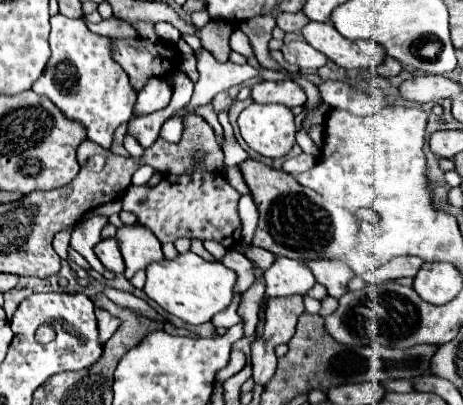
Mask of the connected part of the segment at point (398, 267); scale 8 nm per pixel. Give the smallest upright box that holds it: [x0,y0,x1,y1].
[360,256,424,284]

